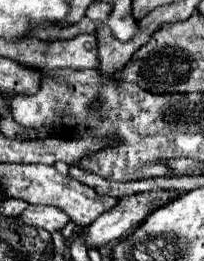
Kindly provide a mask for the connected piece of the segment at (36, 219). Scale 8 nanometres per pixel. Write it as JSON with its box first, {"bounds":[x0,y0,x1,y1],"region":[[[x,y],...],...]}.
{"bounds":[18,206,70,232],"region":[[[28,206],[18,218],[28,226],[44,228],[48,232],[62,230],[70,222],[70,218],[54,206]]]}

